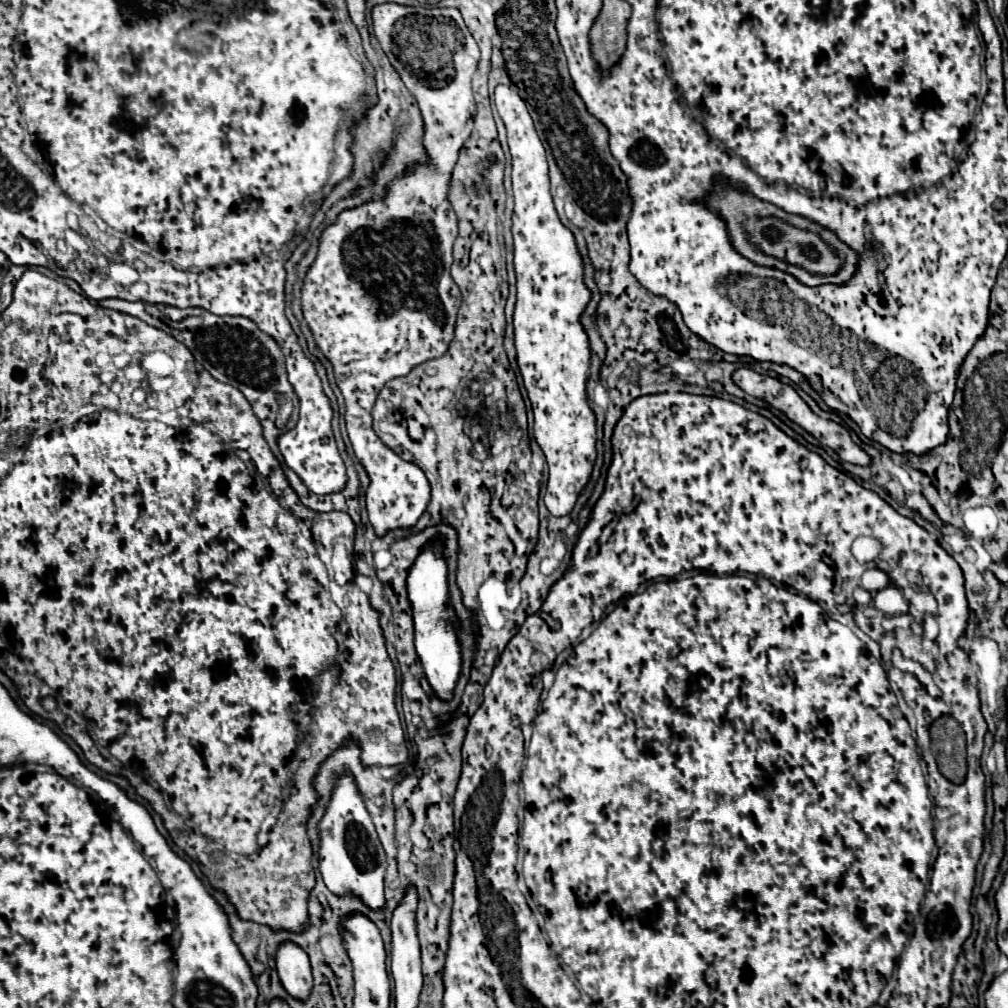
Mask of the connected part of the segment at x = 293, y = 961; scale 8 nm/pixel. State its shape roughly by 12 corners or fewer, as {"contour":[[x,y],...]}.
{"contour":[[282,943],[276,971],[298,1001],[310,997],[314,977],[308,955]]}

